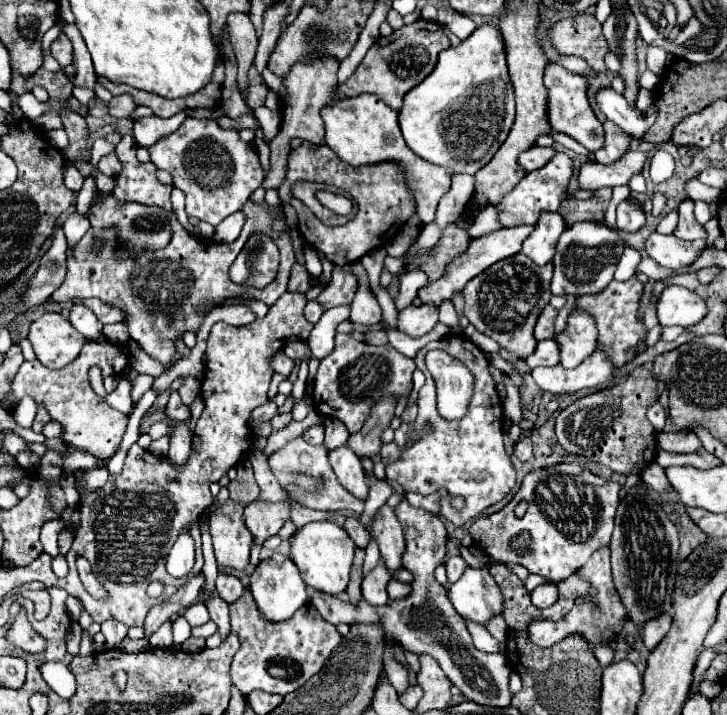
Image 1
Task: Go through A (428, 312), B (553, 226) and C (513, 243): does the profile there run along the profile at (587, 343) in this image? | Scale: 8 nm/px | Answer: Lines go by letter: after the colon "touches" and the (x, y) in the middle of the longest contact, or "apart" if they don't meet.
A: apart
B: apart
C: apart

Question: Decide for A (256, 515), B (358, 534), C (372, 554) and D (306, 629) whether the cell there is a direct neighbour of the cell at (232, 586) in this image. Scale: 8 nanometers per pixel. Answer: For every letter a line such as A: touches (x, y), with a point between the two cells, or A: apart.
A: apart
B: apart
C: apart
D: touches (238, 598)

